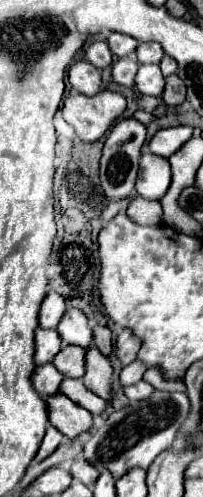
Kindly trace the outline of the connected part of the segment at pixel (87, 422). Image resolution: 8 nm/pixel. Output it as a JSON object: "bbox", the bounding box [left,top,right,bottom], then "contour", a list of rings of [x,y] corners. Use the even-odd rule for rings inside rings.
{"bbox":[46,393,92,439],"contour":[[[56,393],[52,397],[46,397],[48,405],[48,417],[50,423],[64,433],[66,437],[74,439],[80,433],[86,433],[92,429],[92,415],[84,407],[72,403],[66,395]]]}

